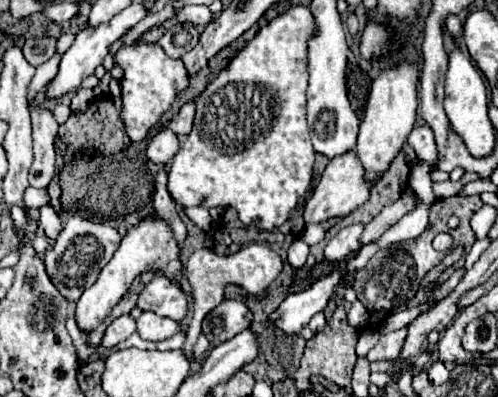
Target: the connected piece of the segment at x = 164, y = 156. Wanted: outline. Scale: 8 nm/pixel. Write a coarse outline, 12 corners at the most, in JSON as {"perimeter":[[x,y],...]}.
{"perimeter":[[162,128],[148,144],[148,158],[166,166],[178,152],[178,136]]}

